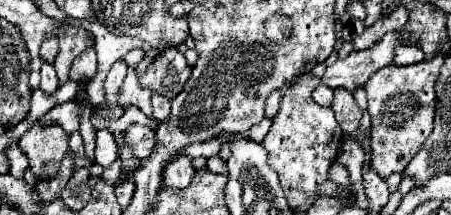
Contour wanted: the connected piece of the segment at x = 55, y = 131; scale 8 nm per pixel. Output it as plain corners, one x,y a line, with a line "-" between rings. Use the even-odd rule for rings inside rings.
32,125
20,137
20,147
28,155
30,171
34,175
48,173
50,177
56,177
60,161
68,153
68,133
60,125

